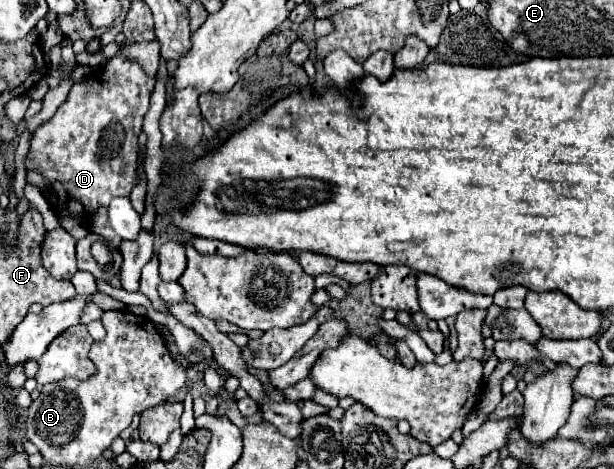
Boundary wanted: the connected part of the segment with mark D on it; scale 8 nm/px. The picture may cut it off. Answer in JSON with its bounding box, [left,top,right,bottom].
[26,51,154,217]

